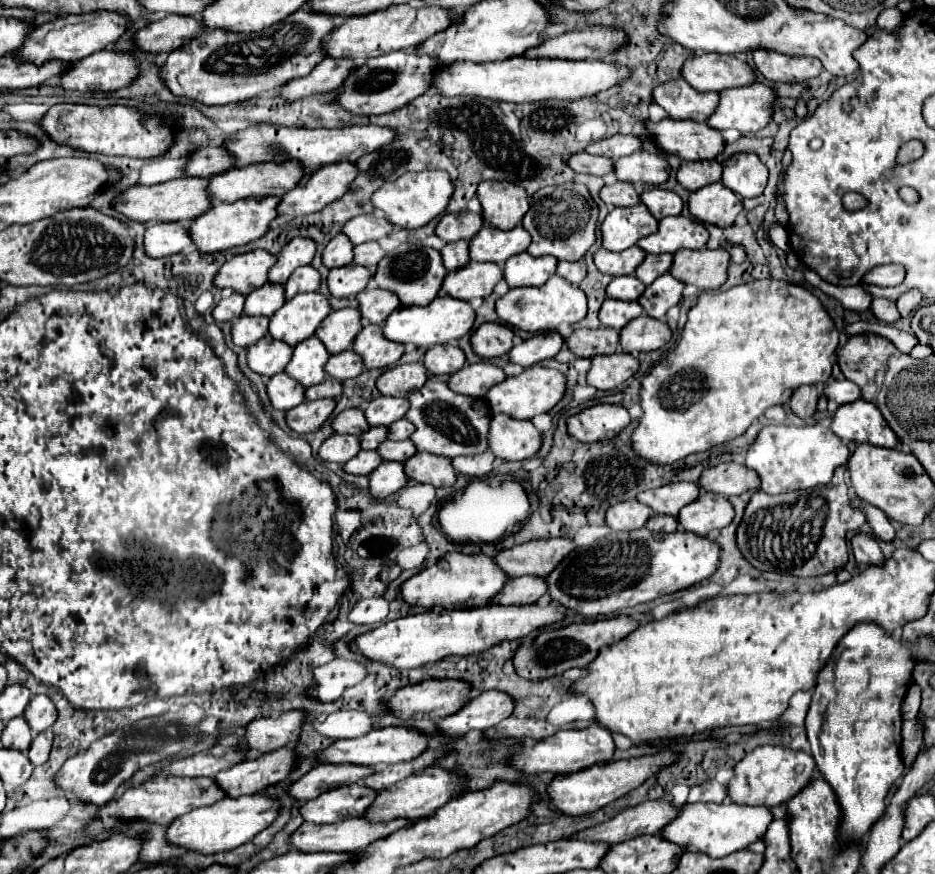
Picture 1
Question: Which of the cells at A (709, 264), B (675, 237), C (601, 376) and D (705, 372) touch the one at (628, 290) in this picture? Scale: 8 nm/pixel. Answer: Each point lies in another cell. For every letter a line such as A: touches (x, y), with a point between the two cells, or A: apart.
A: apart
B: apart
C: apart
D: apart

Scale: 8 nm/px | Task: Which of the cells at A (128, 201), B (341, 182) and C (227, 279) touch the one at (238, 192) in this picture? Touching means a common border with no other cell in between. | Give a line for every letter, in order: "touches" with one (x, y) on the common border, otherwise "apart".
A: touches (208, 192)
B: touches (295, 186)
C: apart

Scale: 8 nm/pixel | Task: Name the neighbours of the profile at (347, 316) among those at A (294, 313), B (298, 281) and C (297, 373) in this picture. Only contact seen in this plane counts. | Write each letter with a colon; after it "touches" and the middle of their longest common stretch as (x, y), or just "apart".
A: touches (322, 321)
B: apart
C: touches (323, 344)

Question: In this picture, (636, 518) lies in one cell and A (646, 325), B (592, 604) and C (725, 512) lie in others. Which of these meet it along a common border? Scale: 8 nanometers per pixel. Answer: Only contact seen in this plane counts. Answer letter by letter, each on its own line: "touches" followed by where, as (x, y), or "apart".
A: apart
B: touches (628, 530)
C: apart

